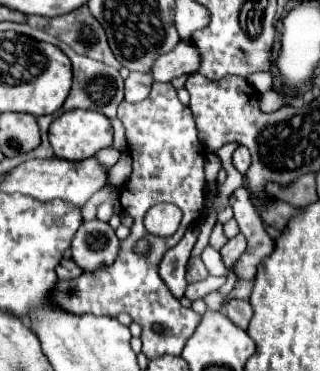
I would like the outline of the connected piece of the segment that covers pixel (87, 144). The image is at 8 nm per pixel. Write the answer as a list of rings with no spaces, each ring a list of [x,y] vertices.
[[[69,111],[51,123],[49,141],[55,157],[83,161],[93,157],[99,149],[111,147],[111,121],[97,111]]]

